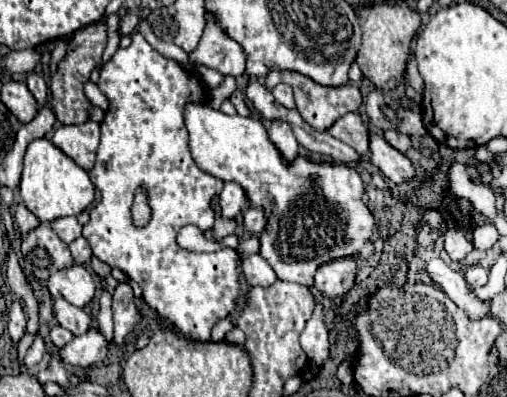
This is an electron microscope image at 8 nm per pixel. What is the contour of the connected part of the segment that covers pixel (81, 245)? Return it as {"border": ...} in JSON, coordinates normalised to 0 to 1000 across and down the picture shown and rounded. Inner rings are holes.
{"border":[[[168,597],[148,602],[136,617],[136,627],[140,627],[140,642],[144,642],[148,662],[160,662],[160,668],[172,668],[176,662],[176,652],[179,652],[179,622],[176,622],[176,607]]]}

